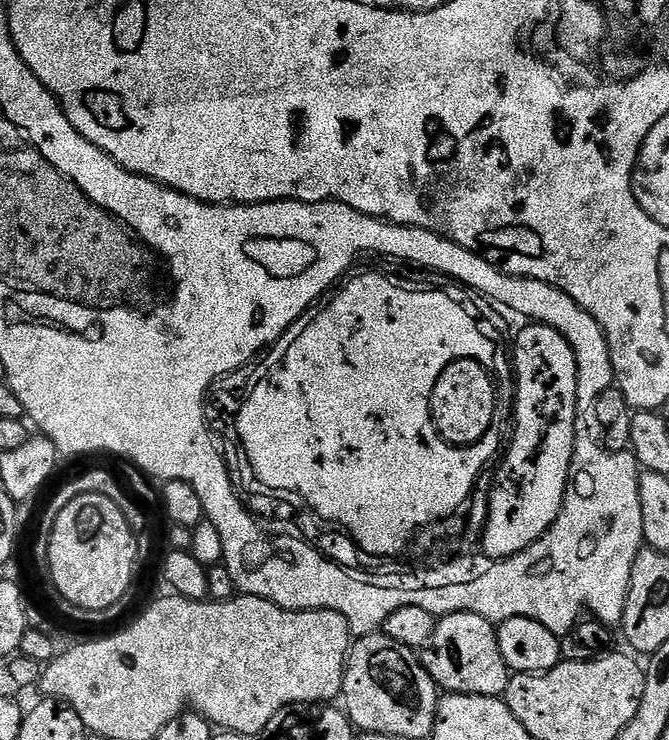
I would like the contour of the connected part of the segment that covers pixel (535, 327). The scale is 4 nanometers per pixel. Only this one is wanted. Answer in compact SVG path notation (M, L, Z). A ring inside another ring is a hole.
M529 323L514 340L514 420L516 433L512 445L503 453L504 461L496 472L492 489L490 517L486 524L485 554L489 559L501 561L528 548L557 520L564 495L568 489L568 475L572 469L572 455L576 445L576 359L574 350L558 330L545 324Z

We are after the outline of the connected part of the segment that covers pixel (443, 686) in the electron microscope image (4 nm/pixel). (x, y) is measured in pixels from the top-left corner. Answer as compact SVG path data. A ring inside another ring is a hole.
M450 614L436 621L432 640L422 652L424 669L430 673L437 689L451 694L503 697L508 688L510 669L498 650L497 625L478 614Z

